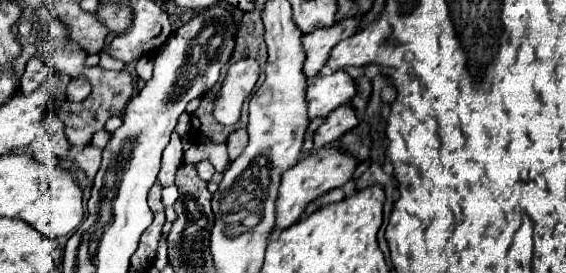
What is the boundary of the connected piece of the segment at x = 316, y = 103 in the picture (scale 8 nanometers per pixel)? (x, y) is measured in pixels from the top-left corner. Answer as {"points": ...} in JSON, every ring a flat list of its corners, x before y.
{"points":[[335,71,329,77,317,77,307,89,309,117,313,119,317,115,329,115,339,105,351,103,355,93,355,81,345,71]]}

